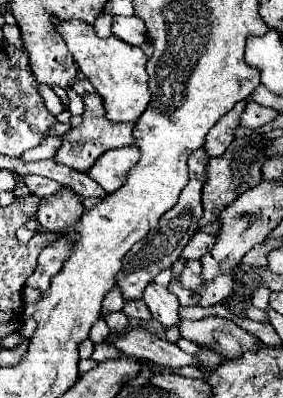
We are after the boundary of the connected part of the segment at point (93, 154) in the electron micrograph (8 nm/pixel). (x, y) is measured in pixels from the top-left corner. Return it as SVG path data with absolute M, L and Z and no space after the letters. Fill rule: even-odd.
M95 92L93 94L85 94L83 102L85 102L85 112L81 114L81 124L77 128L71 128L65 136L61 136L61 146L59 146L59 150L53 156L53 160L57 164L69 166L69 168L73 168L77 172L89 172L89 168L95 164L95 160L99 156L103 156L105 152L121 148L121 146L129 146L133 142L131 132L133 132L133 126L135 126L135 124L109 122L105 118L105 108L103 108L101 96L95 94Z

